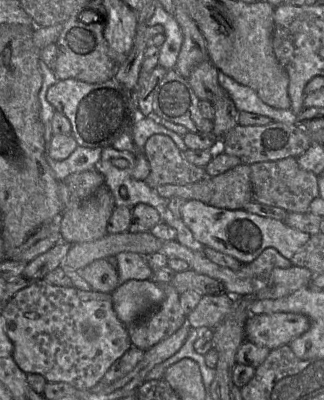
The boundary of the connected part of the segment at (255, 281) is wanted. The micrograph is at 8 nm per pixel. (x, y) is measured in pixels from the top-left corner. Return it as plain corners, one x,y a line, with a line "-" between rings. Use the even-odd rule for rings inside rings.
165,241
161,247
160,253
167,258
177,258
186,261
191,270
203,275
212,277
225,286
226,293
234,298
254,294
266,287
272,270
276,267
288,268
293,266
290,260
283,257
275,248
266,248
254,261
243,264
239,270
232,270
226,267
221,267
210,261
203,252
193,251
178,241

